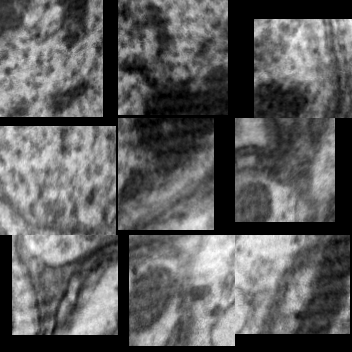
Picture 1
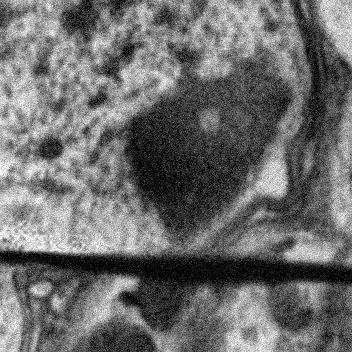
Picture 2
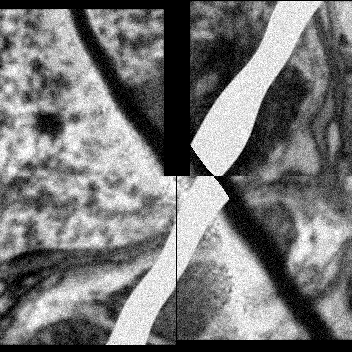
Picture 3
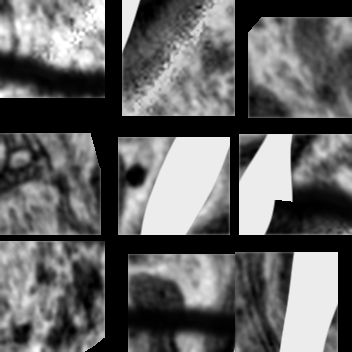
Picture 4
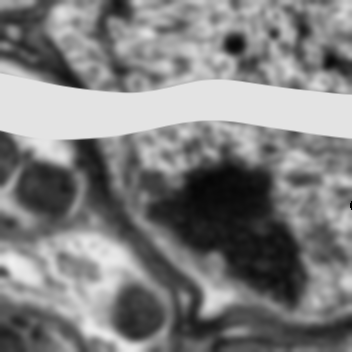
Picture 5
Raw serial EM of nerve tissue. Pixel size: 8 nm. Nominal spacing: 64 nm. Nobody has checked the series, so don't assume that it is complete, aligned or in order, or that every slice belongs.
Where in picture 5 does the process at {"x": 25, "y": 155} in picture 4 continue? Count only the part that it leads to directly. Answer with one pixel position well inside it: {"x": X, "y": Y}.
{"x": 13, "y": 33}

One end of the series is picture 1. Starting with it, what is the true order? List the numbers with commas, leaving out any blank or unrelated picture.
1, 5, 3, 2, 4

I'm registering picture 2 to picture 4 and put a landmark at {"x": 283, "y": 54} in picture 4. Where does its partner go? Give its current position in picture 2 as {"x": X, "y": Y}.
{"x": 240, "y": 343}

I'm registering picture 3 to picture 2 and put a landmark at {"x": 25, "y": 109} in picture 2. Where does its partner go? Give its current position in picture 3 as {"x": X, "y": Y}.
{"x": 19, "y": 80}

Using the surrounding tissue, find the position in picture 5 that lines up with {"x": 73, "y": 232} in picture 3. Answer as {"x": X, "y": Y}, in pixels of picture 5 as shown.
{"x": 86, "y": 69}

